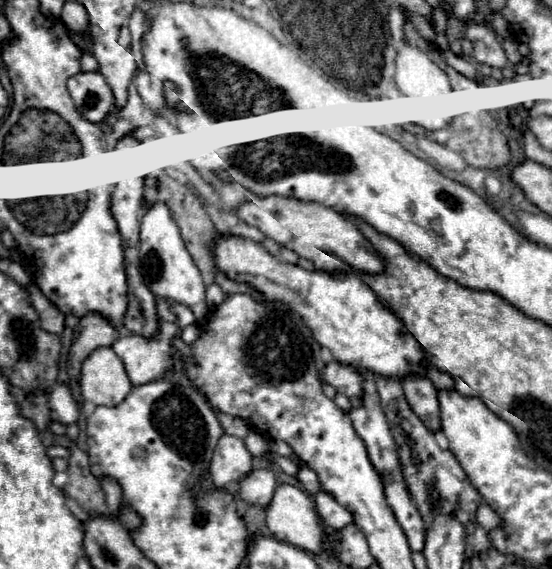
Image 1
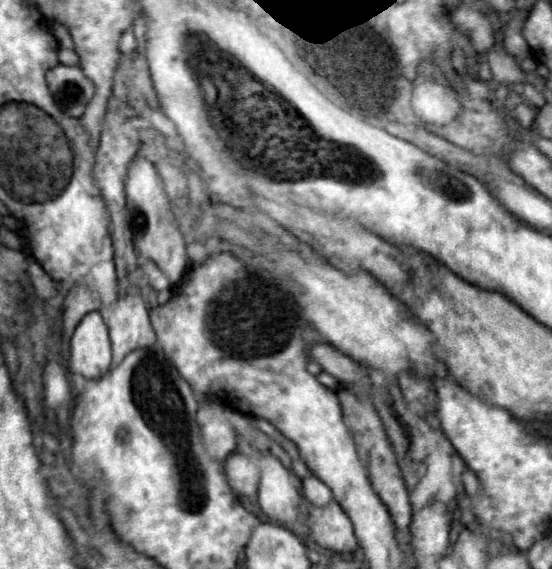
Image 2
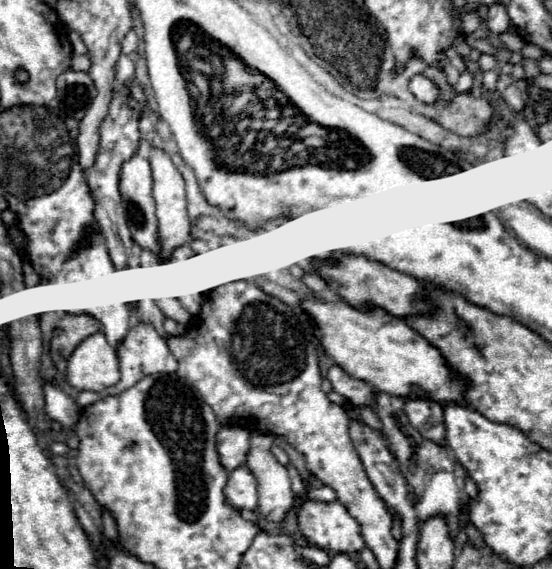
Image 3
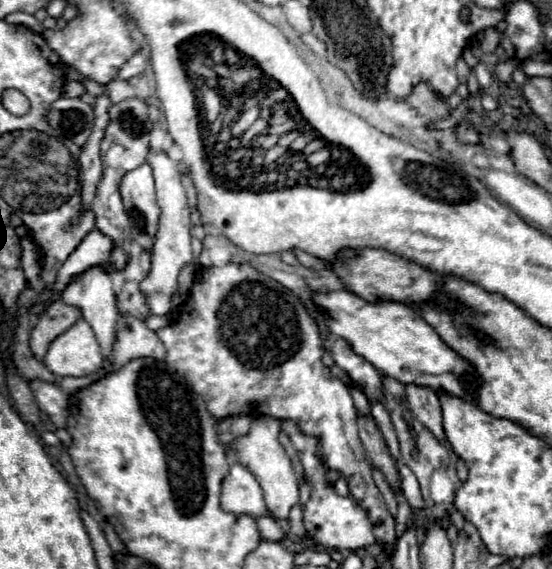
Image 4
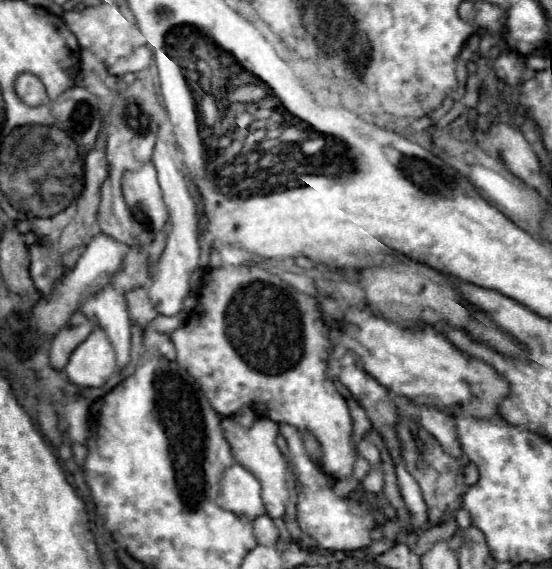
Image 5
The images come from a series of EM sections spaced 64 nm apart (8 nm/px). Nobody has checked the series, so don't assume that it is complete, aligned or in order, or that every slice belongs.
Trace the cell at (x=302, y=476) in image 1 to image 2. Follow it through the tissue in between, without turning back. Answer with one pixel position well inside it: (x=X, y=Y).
(x=300, y=470)

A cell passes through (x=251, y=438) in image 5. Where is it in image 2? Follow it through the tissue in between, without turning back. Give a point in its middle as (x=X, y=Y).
(x=279, y=497)

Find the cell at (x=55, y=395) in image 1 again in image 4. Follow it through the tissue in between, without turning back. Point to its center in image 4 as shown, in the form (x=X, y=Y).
(x=52, y=399)

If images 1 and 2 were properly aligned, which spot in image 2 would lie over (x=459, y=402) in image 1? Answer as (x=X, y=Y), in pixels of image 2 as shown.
(x=453, y=387)

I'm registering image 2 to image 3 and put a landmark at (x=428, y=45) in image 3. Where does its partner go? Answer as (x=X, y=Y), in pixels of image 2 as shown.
(x=437, y=64)

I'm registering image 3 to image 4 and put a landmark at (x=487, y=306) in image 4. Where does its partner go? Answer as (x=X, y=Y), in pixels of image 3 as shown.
(x=501, y=328)

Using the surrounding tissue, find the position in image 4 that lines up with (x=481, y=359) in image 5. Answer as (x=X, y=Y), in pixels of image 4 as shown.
(x=465, y=353)

